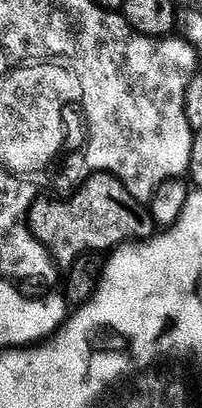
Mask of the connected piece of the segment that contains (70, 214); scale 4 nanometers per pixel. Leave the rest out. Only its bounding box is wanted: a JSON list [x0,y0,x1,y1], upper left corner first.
[27,174,157,270]

